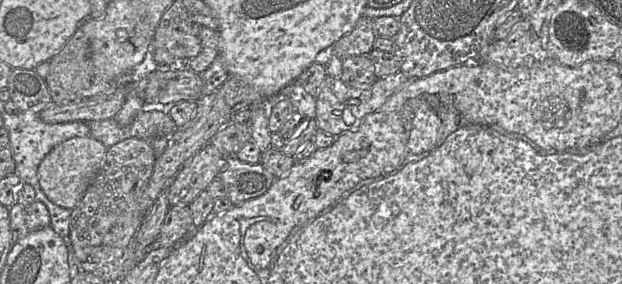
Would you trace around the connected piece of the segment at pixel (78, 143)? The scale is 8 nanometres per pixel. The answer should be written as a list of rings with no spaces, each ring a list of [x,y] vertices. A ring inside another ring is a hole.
[[[91,136],[74,137],[54,147],[41,161],[37,177],[43,192],[55,205],[74,209],[99,171],[107,148]]]

